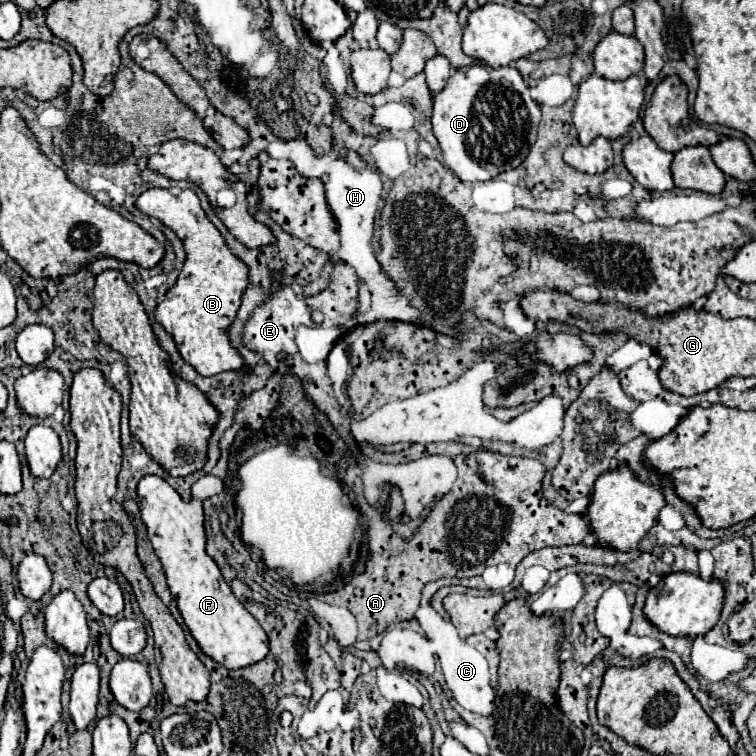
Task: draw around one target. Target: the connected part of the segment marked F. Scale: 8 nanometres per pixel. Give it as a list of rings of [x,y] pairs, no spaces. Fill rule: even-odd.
[[[143,476],[137,484],[137,500],[147,536],[161,558],[169,590],[199,648],[217,664],[237,670],[263,660],[269,640],[259,622],[233,596],[215,560],[205,552],[205,514],[201,502],[185,502],[179,492],[159,476]]]

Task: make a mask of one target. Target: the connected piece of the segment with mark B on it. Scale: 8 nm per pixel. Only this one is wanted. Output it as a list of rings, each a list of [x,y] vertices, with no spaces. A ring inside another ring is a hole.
[[[151,188],[137,198],[137,208],[147,216],[159,218],[185,244],[187,260],[177,284],[155,310],[155,318],[175,338],[183,360],[201,376],[215,376],[227,370],[249,370],[243,356],[229,340],[229,326],[249,286],[249,266],[229,250],[223,234],[205,216],[199,196],[193,190]]]

